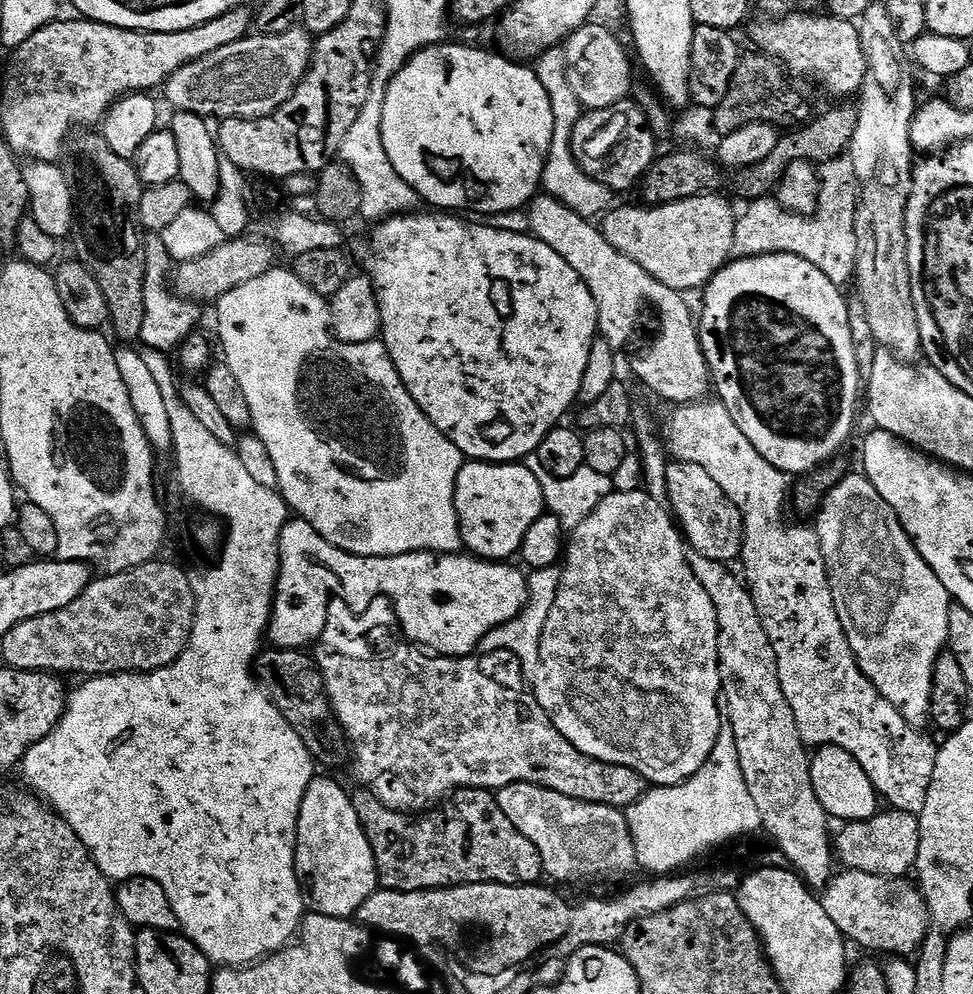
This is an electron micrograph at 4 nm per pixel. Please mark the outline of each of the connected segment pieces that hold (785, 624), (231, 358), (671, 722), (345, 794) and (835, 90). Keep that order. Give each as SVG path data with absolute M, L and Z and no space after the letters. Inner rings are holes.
M719 402L708 403L682 404L673 411L676 413L672 416L672 444L670 440L670 452L679 463L702 466L702 470L706 470L706 474L710 474L710 478L714 478L714 482L718 482L718 486L722 486L722 490L730 498L730 502L734 502L734 506L738 506L738 510L742 514L745 541L772 540L772 553L769 554L768 561L753 574L752 584L750 580L750 591L754 598L754 606L758 606L758 614L762 618L762 626L770 638L770 646L774 646L774 658L778 658L778 678L782 682L782 694L786 694L786 702L790 702L790 710L794 710L794 722L798 722L798 734L804 739L805 745L823 746L829 744L830 746L838 746L842 750L846 750L846 754L853 756L858 762L858 766L862 766L862 770L866 770L866 778L870 778L870 782L876 787L877 797L884 799L885 796L892 803L889 805L895 811L911 812L913 814L920 813L926 803L927 790L930 789L930 782L934 775L937 745L935 743L932 745L920 733L923 731L917 725L906 722L906 718L902 718L902 714L898 714L898 710L894 710L894 706L890 706L890 702L886 702L886 698L882 698L882 694L878 694L878 690L866 678L866 674L862 674L862 670L856 665L856 659L850 650L850 642L842 630L842 622L838 622L838 610L834 610L834 594L830 590L826 562L822 554L822 546L818 542L818 534L815 527L808 525L807 528L804 525L807 523L804 522L796 522L800 524L784 524L784 507L789 507L790 504L789 477L785 473L779 472L774 466L770 466L770 462L766 462L766 458L762 458L762 454L758 454L758 450L754 446L750 446L750 438L746 438L746 434L742 434L742 430L738 430L730 410L726 410L724 404Z
M277 266L271 272L262 274L262 278L254 278L254 282L246 282L246 286L238 286L238 290L230 290L230 294L226 294L221 300L215 301L214 308L216 308L216 320L220 323L220 344L224 347L223 363L228 364L230 370L234 370L234 378L238 378L238 386L242 386L242 394L246 394L246 402L250 402L251 427L254 429L255 436L266 446L266 450L270 450L270 458L274 461L278 473L278 491L283 496L284 501L288 503L289 509L299 519L310 522L310 526L314 526L314 530L318 530L318 534L322 534L322 538L326 538L326 542L330 542L355 556L401 556L407 552L456 554L461 551L460 523L454 506L454 490L458 482L458 474L466 463L466 458L458 450L458 446L454 446L454 442L450 442L450 438L446 438L446 434L442 434L442 430L438 430L438 426L434 426L434 422L430 422L430 418L426 418L426 414L422 414L418 402L414 402L410 390L406 390L406 386L402 382L402 378L398 374L398 370L394 366L384 343L379 339L362 342L361 344L347 344L342 340L337 340L332 331L332 310L329 301L318 295L314 290L310 290L310 286L306 286L306 282L302 282L302 278L298 278L295 271L288 269L287 272L283 266Z
M644 490L612 491L567 537L558 598L554 598L550 618L546 618L546 630L540 639L540 664L534 673L536 700L542 706L542 710L546 710L550 722L558 726L558 730L571 744L578 746L582 754L595 760L638 770L638 774L642 774L642 778L652 786L680 784L694 775L702 766L702 762L710 758L714 750L714 742L718 742L720 733L718 702L722 693L720 691L720 659L718 658L718 614L714 614L714 602L710 602L710 594L706 594L706 590L702 590L702 582L694 578L694 570L688 561L688 554L686 541L671 511L661 501L655 500Z
M323 774L312 777L310 786L306 786L302 806L298 810L296 877L300 879L301 885L306 886L307 899L315 911L321 912L323 916L343 920L355 917L362 902L366 902L366 898L370 898L370 894L378 888L374 850L362 830L362 822L358 822L358 814L354 814L354 802L349 789L344 789L338 781Z
M792 12L789 16L764 18L752 28L752 40L763 55L780 61L793 77L812 76L816 84L836 98L852 98L864 87L868 63L862 50L859 27L853 21L839 20L827 14L807 16Z

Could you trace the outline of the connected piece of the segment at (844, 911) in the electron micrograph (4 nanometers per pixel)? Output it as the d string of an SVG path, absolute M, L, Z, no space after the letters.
M840 870L823 889L824 909L845 941L852 943L853 940L858 947L869 948L872 952L897 952L900 956L911 957L924 943L924 935L929 931L924 895L915 883L908 882L904 878Z

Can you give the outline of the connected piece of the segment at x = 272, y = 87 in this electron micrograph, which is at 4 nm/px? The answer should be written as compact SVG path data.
M303 27L286 30L286 34L249 34L244 39L230 46L222 46L222 50L214 50L214 54L206 54L206 58L198 58L178 70L169 80L164 81L162 93L178 112L198 114L213 121L229 120L237 116L243 120L257 120L263 116L274 114L294 94L302 78L312 65L314 51L313 33Z

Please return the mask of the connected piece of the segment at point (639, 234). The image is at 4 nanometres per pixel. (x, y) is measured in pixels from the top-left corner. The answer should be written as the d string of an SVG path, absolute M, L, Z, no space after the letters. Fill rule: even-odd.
M705 194L669 204L641 206L636 203L625 208L613 207L602 217L602 231L614 250L638 262L638 266L662 282L662 286L689 294L695 288L700 290L707 286L730 260L738 212L720 195Z

